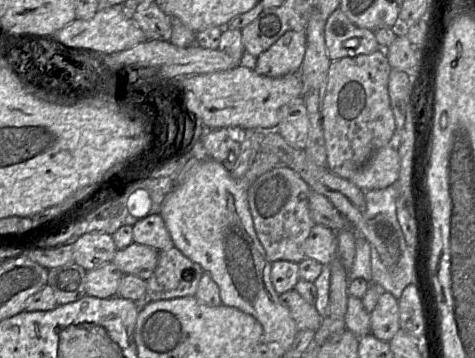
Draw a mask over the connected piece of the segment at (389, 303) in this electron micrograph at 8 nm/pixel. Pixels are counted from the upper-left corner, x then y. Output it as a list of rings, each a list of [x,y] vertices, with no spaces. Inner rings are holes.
[[[383,291],[374,310],[370,313],[371,334],[389,342],[400,330],[399,301],[391,293]]]

